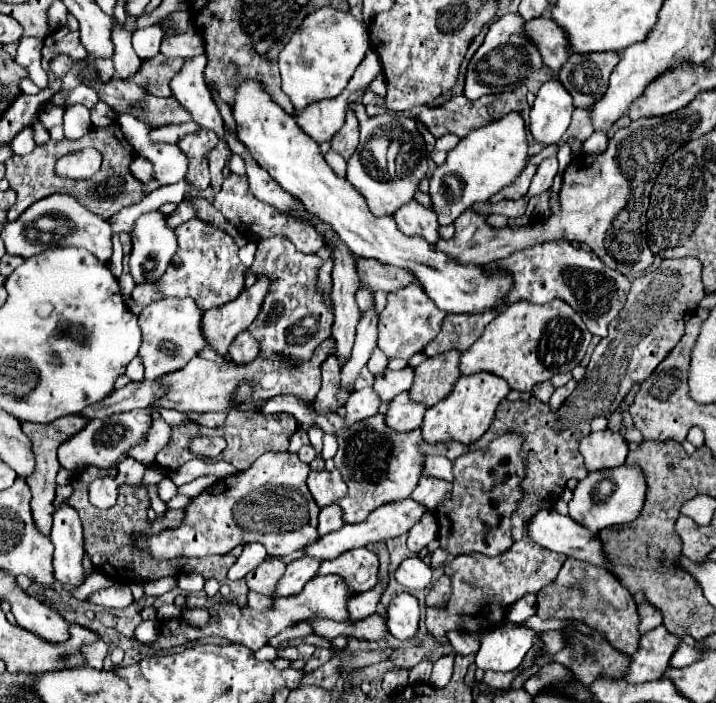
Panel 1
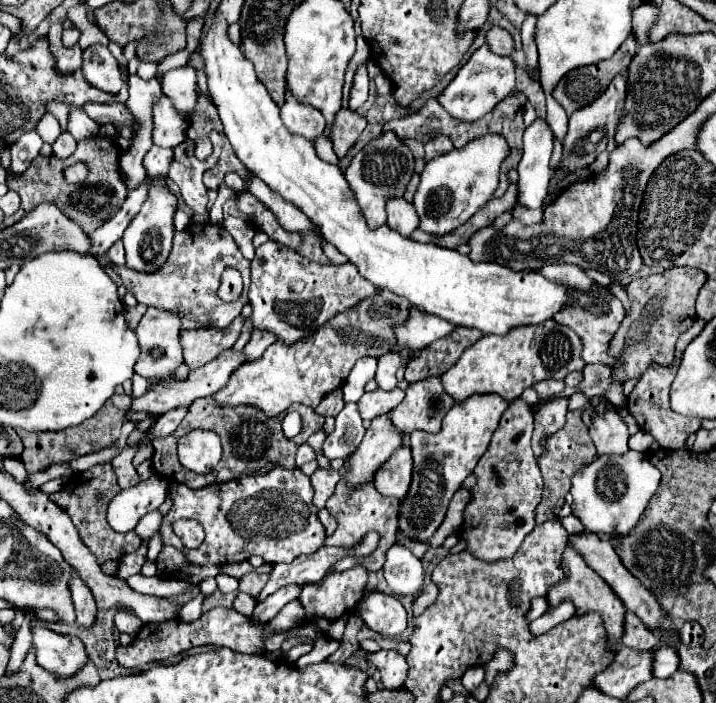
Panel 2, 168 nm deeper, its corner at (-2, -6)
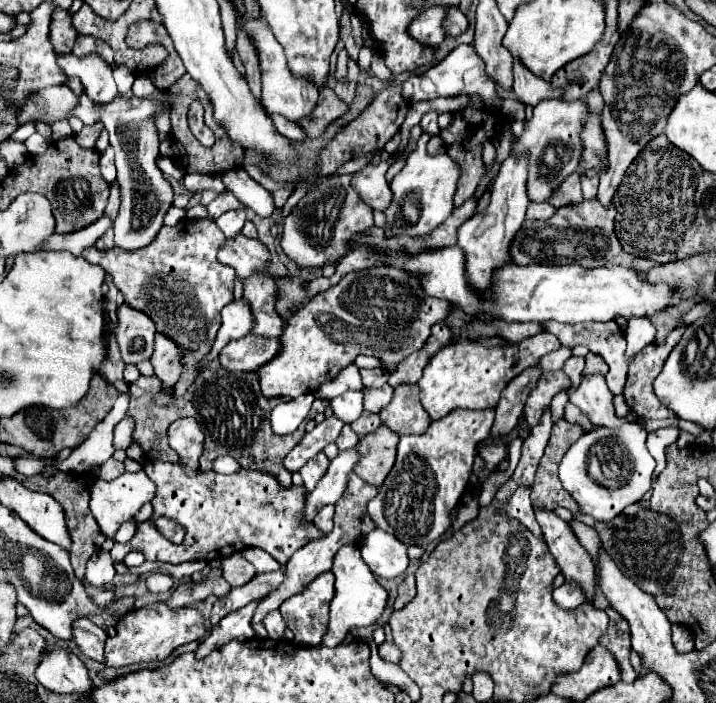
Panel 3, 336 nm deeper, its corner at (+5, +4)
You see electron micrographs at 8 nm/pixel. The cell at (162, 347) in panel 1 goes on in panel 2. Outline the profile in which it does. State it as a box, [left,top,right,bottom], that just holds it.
[135,308,183,380]

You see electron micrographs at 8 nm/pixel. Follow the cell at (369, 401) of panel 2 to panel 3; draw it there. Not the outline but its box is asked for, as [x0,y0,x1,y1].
[330,390,364,424]

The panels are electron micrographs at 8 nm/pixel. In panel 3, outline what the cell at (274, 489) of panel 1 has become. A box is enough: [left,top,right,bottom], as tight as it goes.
[110,460,324,564]

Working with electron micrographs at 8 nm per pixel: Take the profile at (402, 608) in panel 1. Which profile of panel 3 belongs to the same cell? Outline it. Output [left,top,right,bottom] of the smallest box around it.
[322,546,388,646]

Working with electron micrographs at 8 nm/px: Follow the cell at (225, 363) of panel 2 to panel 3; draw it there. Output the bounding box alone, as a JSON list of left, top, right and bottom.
[220,334,280,372]

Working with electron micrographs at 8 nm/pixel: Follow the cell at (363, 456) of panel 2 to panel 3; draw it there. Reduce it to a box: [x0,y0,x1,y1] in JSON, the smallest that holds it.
[302,448,358,522]

